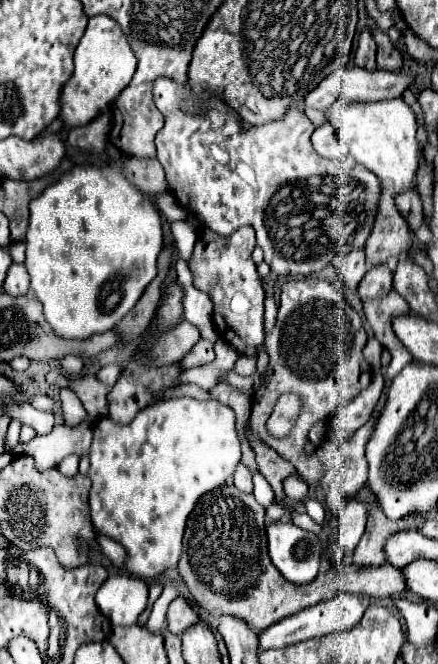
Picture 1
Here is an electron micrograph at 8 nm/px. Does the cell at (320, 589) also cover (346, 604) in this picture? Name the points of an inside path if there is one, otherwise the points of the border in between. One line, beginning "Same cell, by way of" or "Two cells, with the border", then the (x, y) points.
Two cells, with the border (302, 610), (331, 599), (331, 596), (334, 596), (339, 590), (361, 595), (363, 598), (371, 600)

